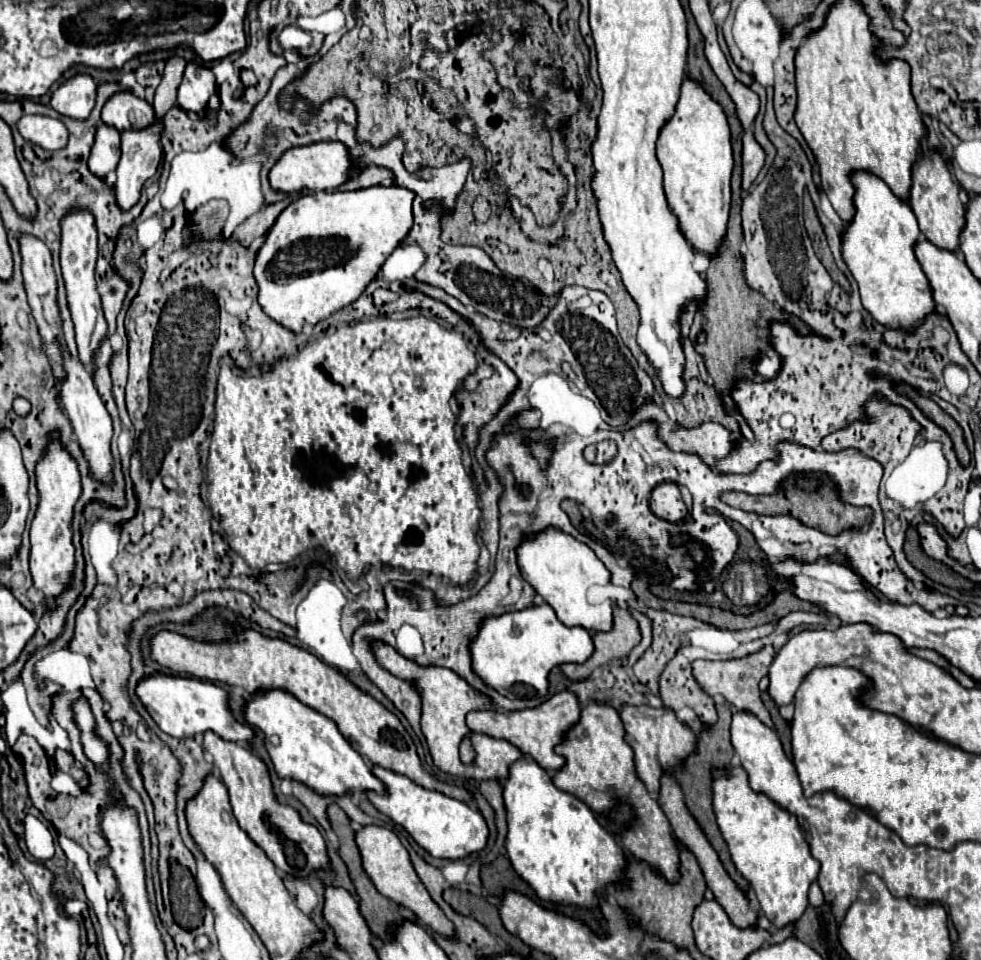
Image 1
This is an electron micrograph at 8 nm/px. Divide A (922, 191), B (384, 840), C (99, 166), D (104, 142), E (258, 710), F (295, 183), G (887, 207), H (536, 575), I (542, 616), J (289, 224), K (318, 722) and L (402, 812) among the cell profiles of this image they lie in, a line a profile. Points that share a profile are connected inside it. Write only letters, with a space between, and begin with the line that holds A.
A
B
C D
E K
F
G
H
I
J
L

